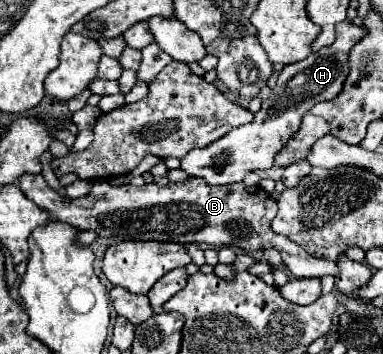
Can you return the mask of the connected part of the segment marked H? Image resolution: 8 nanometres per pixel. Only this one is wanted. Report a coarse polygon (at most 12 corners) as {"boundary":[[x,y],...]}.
{"boundary":[[367,28],[283,66],[255,120],[195,150],[181,170],[235,184],[267,170],[301,118],[333,100]]}

